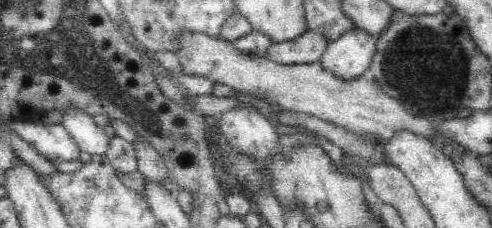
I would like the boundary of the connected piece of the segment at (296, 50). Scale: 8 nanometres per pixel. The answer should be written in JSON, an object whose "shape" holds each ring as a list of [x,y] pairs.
{"shape":[[[309,29],[292,39],[273,43],[266,48],[265,57],[280,65],[294,65],[319,61],[327,46],[327,39]]]}

